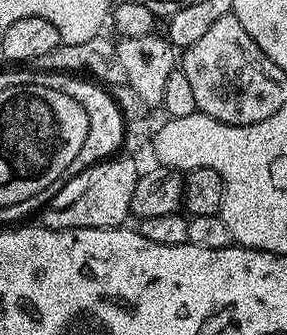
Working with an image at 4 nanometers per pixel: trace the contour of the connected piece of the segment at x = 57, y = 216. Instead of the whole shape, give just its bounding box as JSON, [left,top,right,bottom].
[42,155,141,229]

